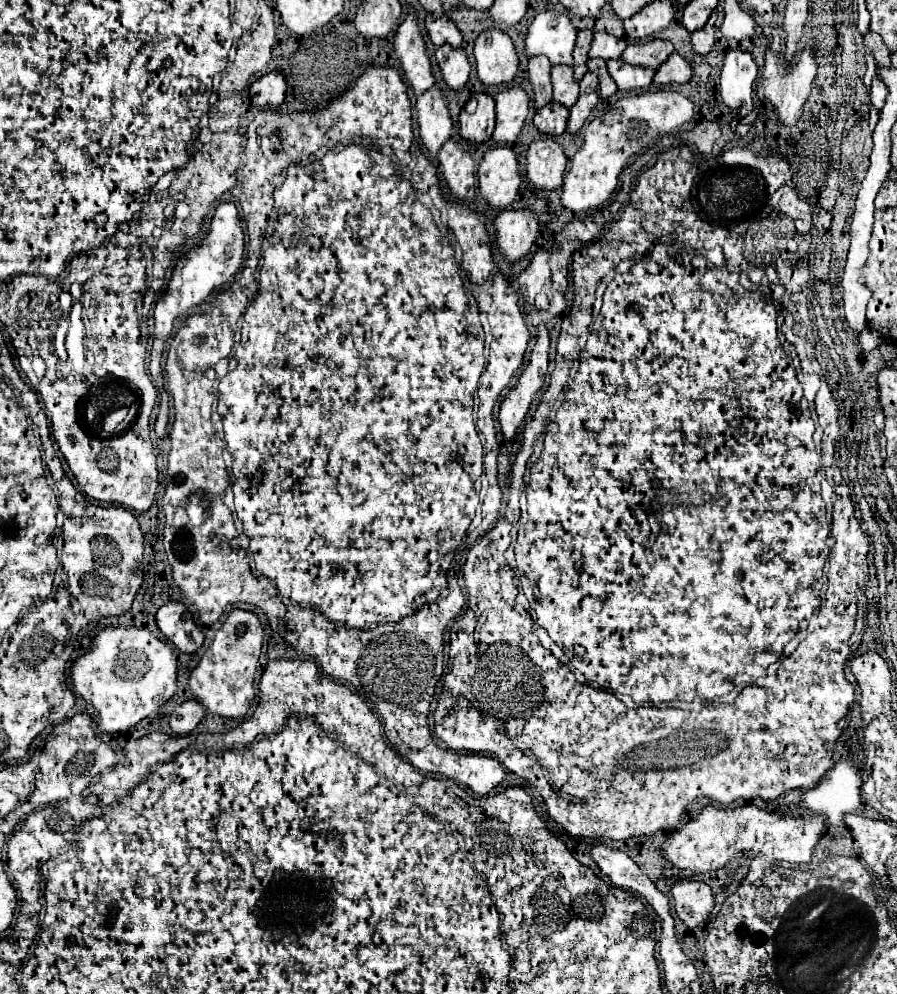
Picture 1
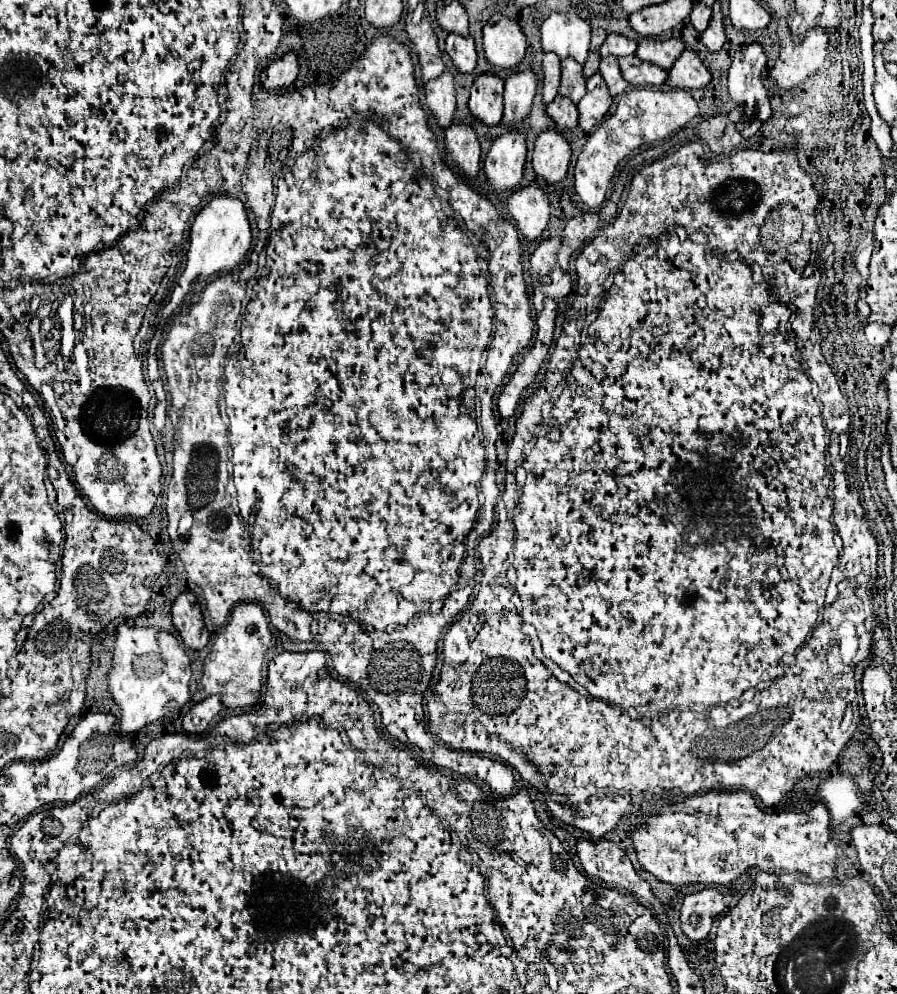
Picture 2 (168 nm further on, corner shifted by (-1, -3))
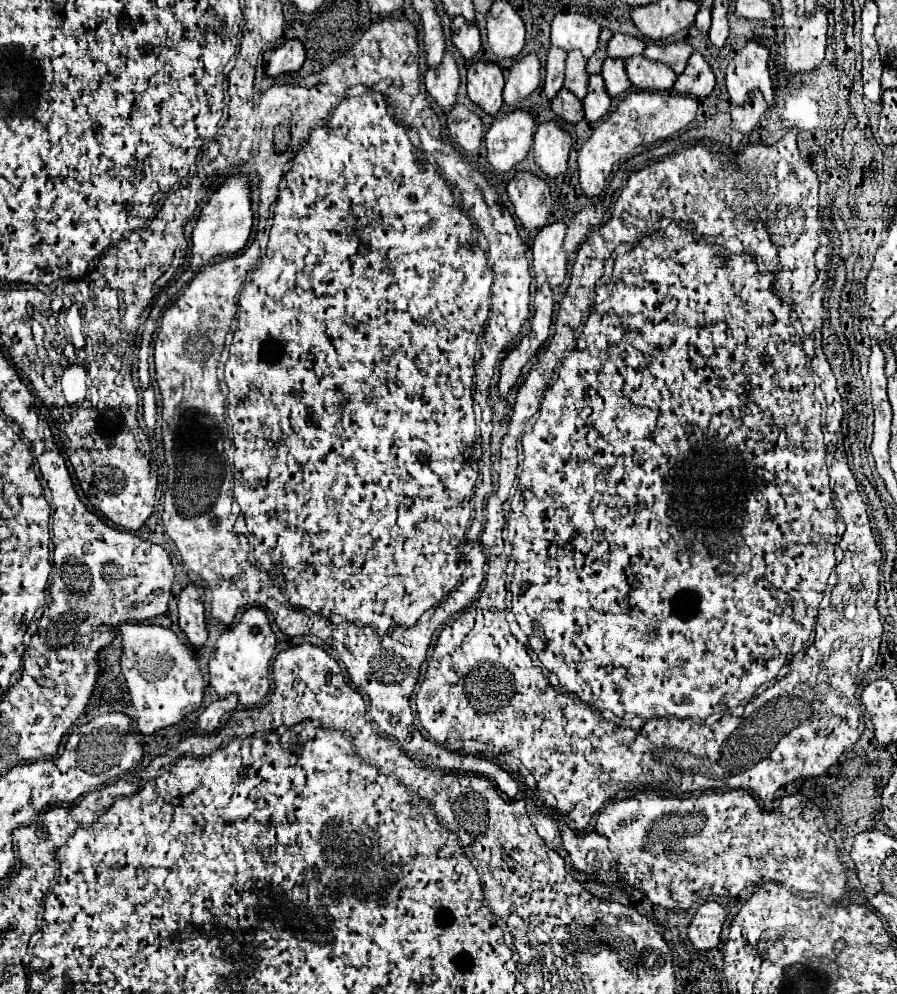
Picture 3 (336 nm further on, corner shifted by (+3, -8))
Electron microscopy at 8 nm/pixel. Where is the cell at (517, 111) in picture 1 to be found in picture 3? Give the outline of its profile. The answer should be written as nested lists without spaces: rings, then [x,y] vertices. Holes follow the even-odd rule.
[[[525,55],[509,71],[509,79],[503,89],[503,99],[509,105],[517,105],[527,95],[531,95],[541,83],[541,61],[537,55]]]

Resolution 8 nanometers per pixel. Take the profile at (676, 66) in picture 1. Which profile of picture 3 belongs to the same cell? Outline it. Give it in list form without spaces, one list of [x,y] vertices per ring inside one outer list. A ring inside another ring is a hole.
[[[693,53],[685,73],[681,73],[673,85],[673,89],[681,95],[693,97],[707,97],[715,87],[715,75],[701,53]]]

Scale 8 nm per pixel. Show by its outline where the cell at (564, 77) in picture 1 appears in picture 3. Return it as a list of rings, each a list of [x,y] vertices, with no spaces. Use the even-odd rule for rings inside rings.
[[[569,51],[567,55],[567,71],[565,71],[565,87],[571,89],[579,99],[587,95],[587,85],[589,85],[589,73],[585,71],[587,59],[583,57],[581,51]]]

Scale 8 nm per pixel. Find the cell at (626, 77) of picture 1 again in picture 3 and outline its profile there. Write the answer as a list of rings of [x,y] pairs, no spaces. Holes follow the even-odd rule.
[[[633,55],[625,61],[629,81],[637,89],[649,89],[649,91],[669,91],[677,79],[671,67],[659,61],[649,61],[643,55]]]

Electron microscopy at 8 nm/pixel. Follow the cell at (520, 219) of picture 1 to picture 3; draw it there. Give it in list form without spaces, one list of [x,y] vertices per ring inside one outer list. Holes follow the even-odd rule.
[[[517,171],[507,185],[515,215],[527,231],[545,227],[551,211],[549,185],[531,171]]]

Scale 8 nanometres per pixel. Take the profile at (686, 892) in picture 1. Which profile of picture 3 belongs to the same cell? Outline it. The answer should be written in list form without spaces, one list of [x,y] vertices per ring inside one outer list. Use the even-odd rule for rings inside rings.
[[[709,901],[701,905],[693,917],[693,923],[687,929],[693,947],[701,951],[709,951],[717,947],[725,919],[727,919],[727,911],[719,903]]]

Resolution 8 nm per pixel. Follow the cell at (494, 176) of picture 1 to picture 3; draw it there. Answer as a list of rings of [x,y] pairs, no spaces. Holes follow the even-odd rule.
[[[515,109],[495,119],[485,133],[489,163],[505,173],[525,159],[533,145],[537,119],[529,109]]]

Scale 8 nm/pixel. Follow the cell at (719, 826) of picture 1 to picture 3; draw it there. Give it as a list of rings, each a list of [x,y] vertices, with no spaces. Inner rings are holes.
[[[743,791],[701,793],[699,797],[659,797],[637,793],[623,801],[605,805],[597,817],[595,831],[609,841],[609,849],[619,865],[621,885],[643,891],[653,905],[687,911],[697,899],[707,895],[737,897],[747,885],[763,881],[783,883],[789,889],[841,899],[845,893],[845,867],[839,861],[837,845],[829,833],[823,807],[801,791],[781,797],[777,809],[763,809],[757,799]]]

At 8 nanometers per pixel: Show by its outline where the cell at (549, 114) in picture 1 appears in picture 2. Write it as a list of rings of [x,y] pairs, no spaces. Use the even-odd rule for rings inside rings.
[[[557,96],[547,106],[547,116],[561,130],[573,130],[573,128],[577,128],[577,106],[573,102],[569,102],[567,98],[563,98],[563,96]]]

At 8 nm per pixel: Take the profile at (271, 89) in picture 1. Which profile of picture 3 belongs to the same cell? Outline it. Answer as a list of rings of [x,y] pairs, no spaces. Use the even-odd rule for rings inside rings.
[[[291,39],[285,45],[267,51],[267,63],[265,63],[265,73],[269,77],[277,77],[281,73],[291,73],[301,69],[305,61],[305,47],[301,41]]]

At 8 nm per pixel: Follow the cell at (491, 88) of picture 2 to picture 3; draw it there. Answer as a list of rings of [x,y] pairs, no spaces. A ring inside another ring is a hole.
[[[475,61],[467,71],[467,91],[471,101],[491,115],[495,115],[503,105],[503,85],[505,79],[497,63]]]

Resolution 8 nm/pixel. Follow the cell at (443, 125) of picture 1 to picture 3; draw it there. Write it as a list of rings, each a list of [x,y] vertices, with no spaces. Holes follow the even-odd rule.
[[[445,51],[441,65],[427,69],[425,87],[441,109],[451,109],[455,105],[455,95],[459,89],[459,71],[451,51]]]

